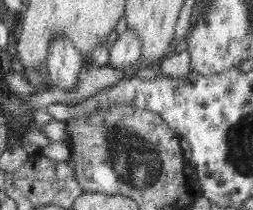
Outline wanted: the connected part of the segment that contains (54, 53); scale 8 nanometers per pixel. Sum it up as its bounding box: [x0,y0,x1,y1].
[45,34,83,90]

